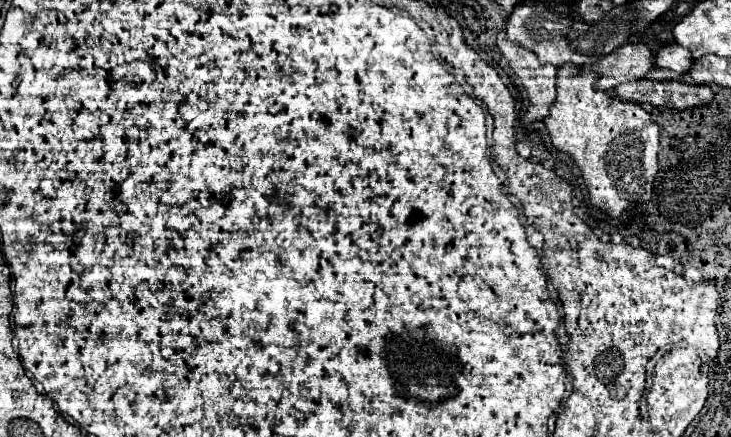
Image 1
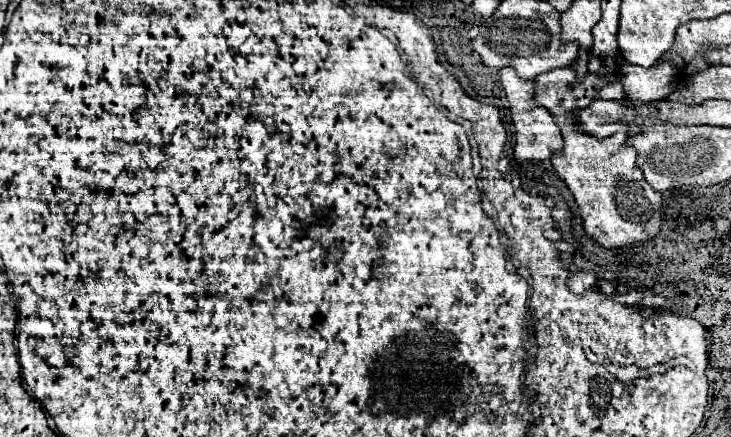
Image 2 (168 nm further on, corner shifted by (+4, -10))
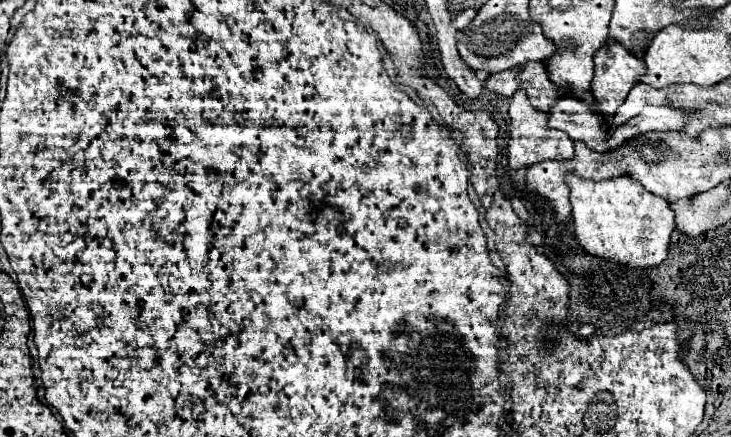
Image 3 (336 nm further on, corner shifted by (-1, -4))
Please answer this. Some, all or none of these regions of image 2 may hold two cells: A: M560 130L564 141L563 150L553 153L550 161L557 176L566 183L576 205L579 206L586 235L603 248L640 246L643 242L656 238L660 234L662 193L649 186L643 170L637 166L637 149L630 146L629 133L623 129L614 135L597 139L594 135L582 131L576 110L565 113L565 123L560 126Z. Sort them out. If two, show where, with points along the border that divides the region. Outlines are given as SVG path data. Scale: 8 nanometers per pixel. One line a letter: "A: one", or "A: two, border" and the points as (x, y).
A: one

